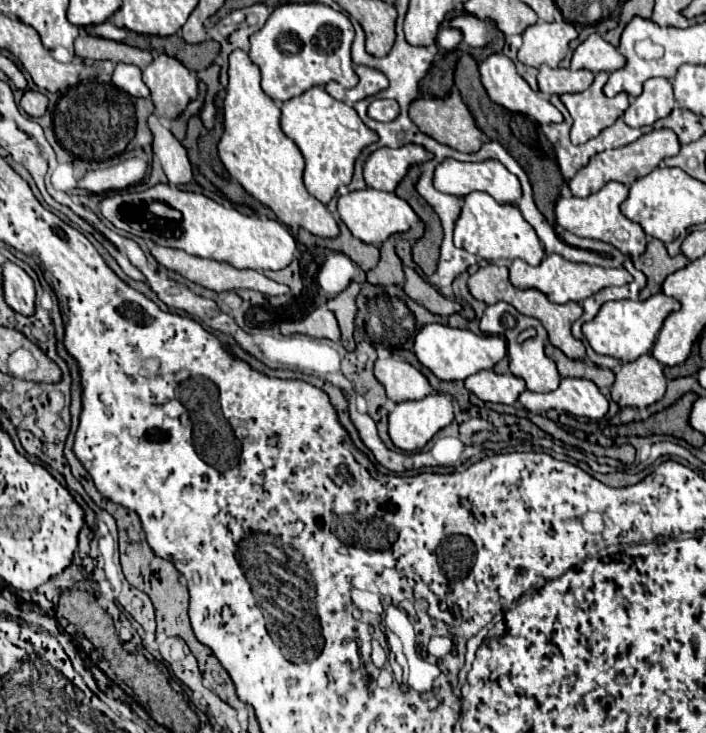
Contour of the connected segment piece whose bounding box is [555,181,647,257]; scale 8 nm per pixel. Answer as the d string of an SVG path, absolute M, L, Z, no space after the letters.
M611 181L607 183L599 193L593 193L585 199L579 199L579 197L569 197L569 199L559 199L557 205L555 205L555 217L557 217L557 223L579 235L579 237L589 237L589 239L599 239L599 241L605 241L605 243L611 243L615 245L621 253L629 255L629 257L637 257L645 251L645 245L647 245L647 235L645 231L641 229L641 225L629 221L621 211L619 211L619 205L627 199L627 193L629 193L629 187L623 185L623 183L617 183L617 181Z

